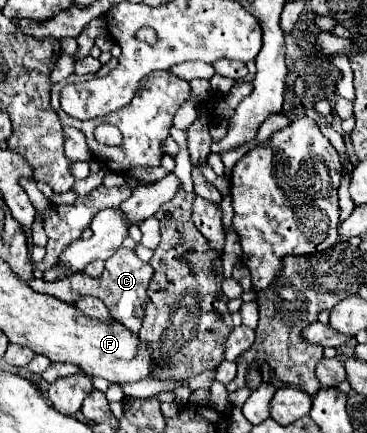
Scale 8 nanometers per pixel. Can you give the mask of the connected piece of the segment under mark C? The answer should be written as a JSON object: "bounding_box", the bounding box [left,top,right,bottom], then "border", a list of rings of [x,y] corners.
{"bounding_box":[29,248,153,336],"border":[[[119,248],[109,260],[105,260],[105,270],[101,276],[93,278],[87,274],[73,274],[69,278],[63,280],[55,280],[55,282],[47,282],[47,280],[31,280],[29,286],[35,292],[43,292],[43,294],[51,294],[61,302],[67,304],[75,304],[81,296],[93,296],[103,300],[103,304],[109,308],[111,316],[123,324],[127,330],[131,330],[133,336],[139,334],[143,316],[145,316],[145,302],[147,302],[147,284],[151,282],[153,276],[153,268],[145,262],[141,262],[133,250],[129,248]]]}

